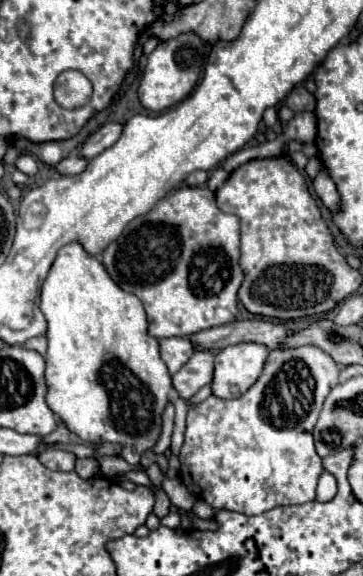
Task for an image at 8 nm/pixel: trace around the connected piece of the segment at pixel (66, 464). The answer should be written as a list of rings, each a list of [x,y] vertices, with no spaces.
[[[45,449],[37,455],[37,459],[45,467],[55,469],[55,471],[73,471],[73,467],[75,467],[75,455],[69,451],[63,451],[63,449]]]

